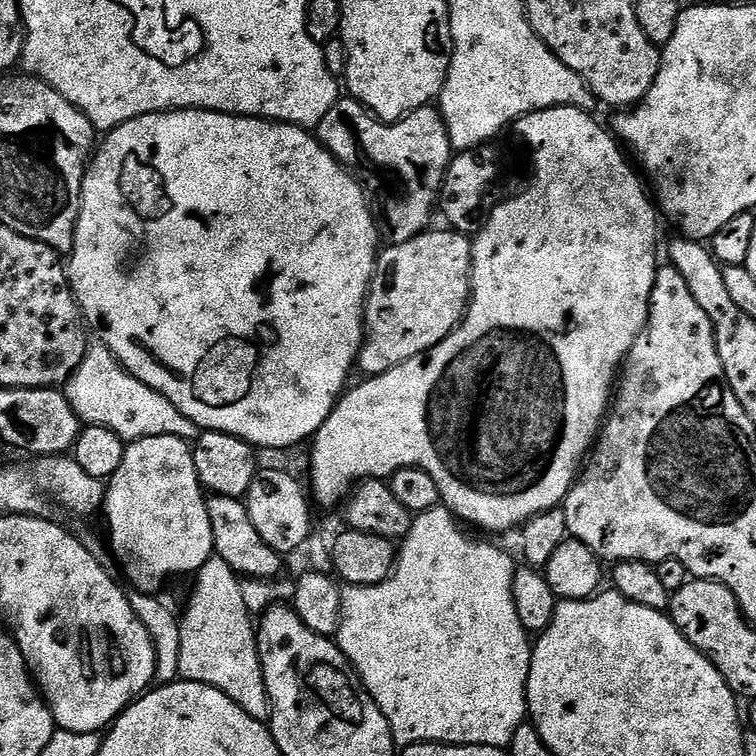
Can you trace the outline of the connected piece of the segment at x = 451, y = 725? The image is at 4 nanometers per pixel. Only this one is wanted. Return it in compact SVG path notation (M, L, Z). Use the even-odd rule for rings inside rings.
M427 508L413 519L410 534L406 534L398 548L396 565L392 575L378 585L347 585L341 587L342 622L338 633L340 649L360 676L360 682L370 698L382 710L397 745L409 744L481 744L491 748L507 749L514 734L526 722L528 716L528 675L532 661L533 641L530 634L518 622L518 610L514 606L514 574L518 567L500 548L492 544L475 544L447 508Z

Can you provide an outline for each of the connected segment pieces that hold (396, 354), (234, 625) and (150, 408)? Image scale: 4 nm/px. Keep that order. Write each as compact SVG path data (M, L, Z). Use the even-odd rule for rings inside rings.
M425 230L401 244L393 243L379 253L376 274L372 278L372 287L368 289L364 346L358 357L359 371L364 371L365 377L386 374L386 370L394 370L394 366L402 366L402 362L438 346L460 325L468 311L472 294L473 241L465 233L455 230L432 231Z
M213 555L194 574L192 593L188 605L180 616L182 651L178 657L181 680L198 682L222 690L226 698L238 702L250 718L271 721L272 703L266 690L266 678L262 674L260 651L256 641L257 625L248 612L242 594L242 580L236 571Z
M96 342L85 351L78 370L68 379L66 395L78 418L88 426L109 428L125 440L141 440L155 436L176 436L180 440L195 441L201 429L186 414L178 411L166 397L158 395L129 372L125 372L115 354Z

